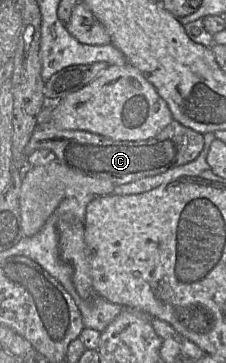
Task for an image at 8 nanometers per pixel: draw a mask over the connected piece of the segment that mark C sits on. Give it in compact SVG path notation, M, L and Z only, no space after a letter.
M45 98L34 131L25 147L27 157L36 149L48 149L56 155L62 165L74 172L107 179L119 186L187 164L195 160L204 147L201 133L183 126L174 119L156 136L139 141L114 141L89 131L59 129L51 115L59 100Z

